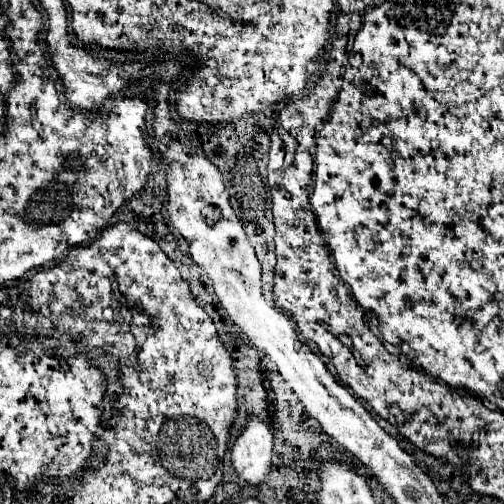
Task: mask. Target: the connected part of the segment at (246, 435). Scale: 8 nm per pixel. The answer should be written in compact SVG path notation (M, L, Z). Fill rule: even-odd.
M249 416L247 426L237 438L231 454L235 472L245 484L265 484L273 458L273 432L259 418Z

